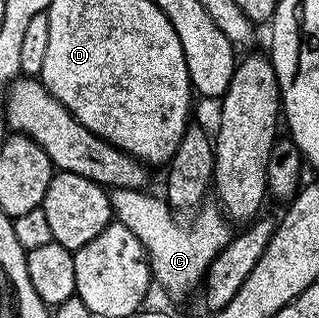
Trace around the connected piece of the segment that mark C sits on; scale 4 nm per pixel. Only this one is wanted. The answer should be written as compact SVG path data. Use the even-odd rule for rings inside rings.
M113 188L108 192L108 197L112 203L112 211L115 219L122 226L126 226L126 230L130 230L134 234L134 238L138 238L138 242L142 242L142 246L148 255L148 265L152 267L152 278L157 285L160 284L172 296L180 296L183 292L188 292L192 287L199 285L204 279L204 273L208 271L212 260L215 259L224 247L227 246L230 239L229 221L226 219L223 211L219 207L204 206L199 209L196 224L192 224L189 228L183 228L174 215L173 209L169 208L167 199L156 196L147 196L147 191L141 190L131 192L130 190L122 190L121 188Z

